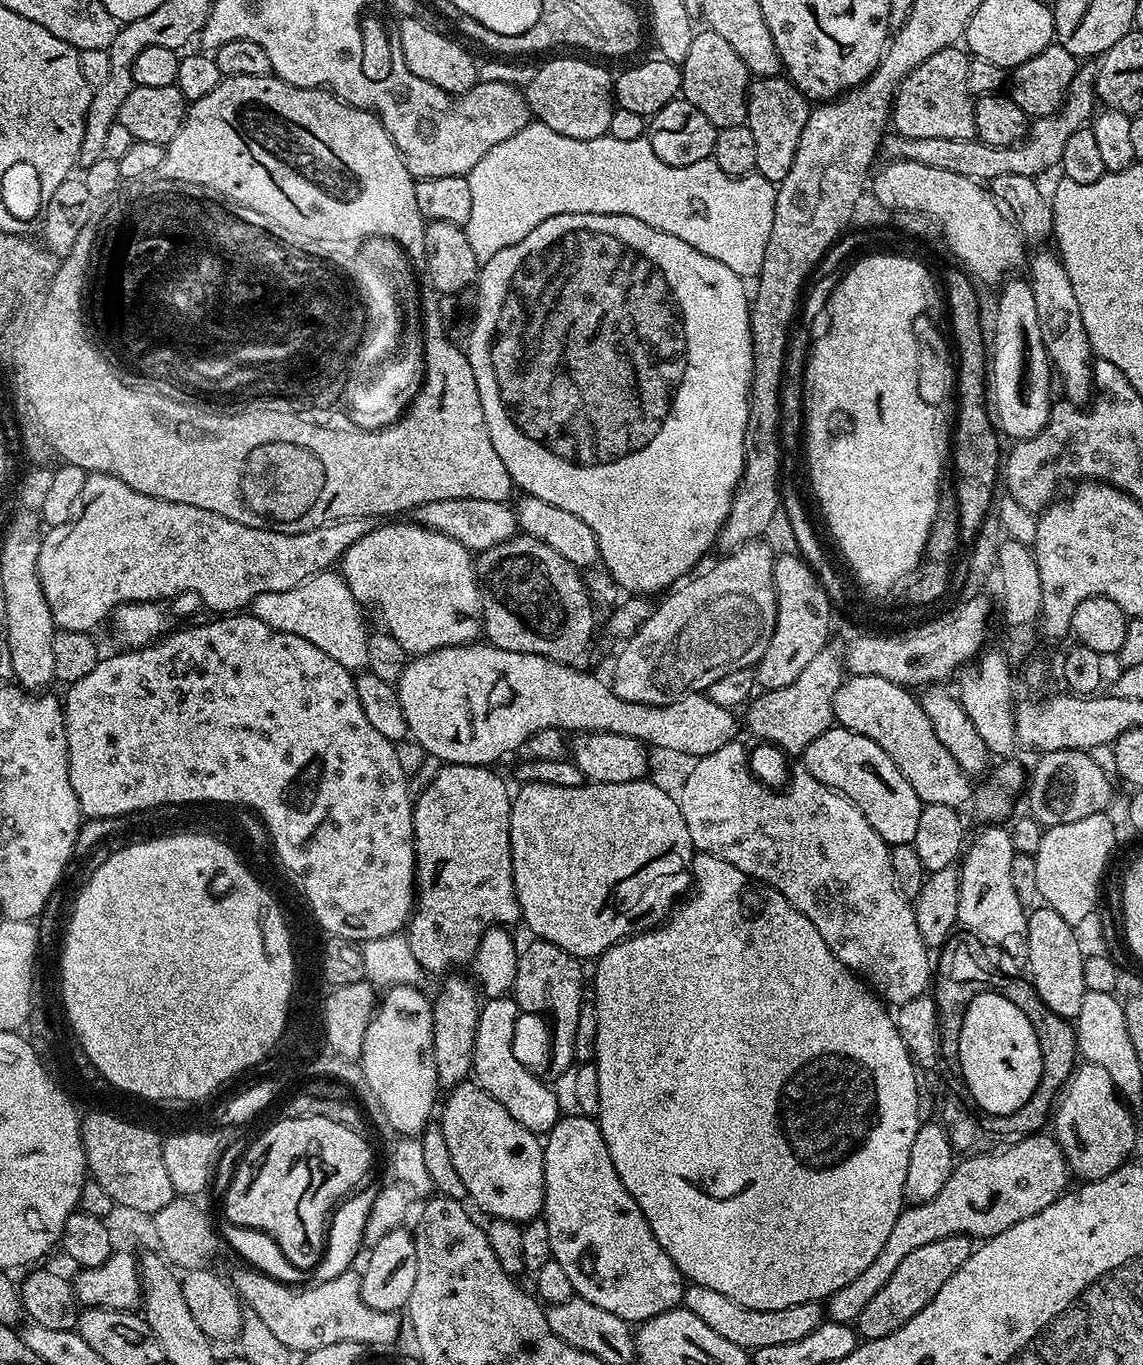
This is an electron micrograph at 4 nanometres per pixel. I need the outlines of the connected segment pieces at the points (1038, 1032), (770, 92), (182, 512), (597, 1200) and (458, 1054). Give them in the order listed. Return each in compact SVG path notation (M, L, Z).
M1019 976L1013 977L1009 985L1006 986L1006 998L1010 999L1013 1004L1026 1014L1031 1026L1034 1028L1035 1037L1038 1038L1038 1046L1042 1053L1042 1070L1043 1074L1039 1078L1038 1086L1035 1087L1034 1093L1026 1100L1026 1104L1021 1111L1028 1115L1027 1131L1032 1134L1039 1133L1044 1123L1049 1123L1053 1115L1054 1107L1061 1093L1061 1090L1071 1079L1072 1073L1078 1064L1079 1048L1077 1046L1077 1036L1075 1025L1065 1016L1054 1014L1052 1010L1038 994L1031 981L1020 979Z
M783 75L761 76L748 85L748 119L746 125L754 134L757 164L755 171L765 176L772 184L779 185L794 166L794 154L802 138L802 126L810 111L810 101L796 85Z
M93 472L85 479L84 496L96 497L79 509L78 517L71 521L67 530L63 527L48 528L43 533L36 567L57 629L79 632L92 632L95 624L103 620L105 623L111 617L112 609L120 604L168 602L182 592L195 594L205 609L216 611L213 613L239 613L247 609L258 594L290 590L311 576L329 571L358 537L366 535L370 527L367 519L357 518L335 520L333 524L323 524L305 532L271 532L268 528L251 528L242 522L230 522L230 518L222 518L222 514L214 514L198 506L147 496L107 472Z
M561 1115L543 1146L542 1218L550 1230L552 1259L566 1270L573 1293L629 1322L643 1322L681 1307L684 1275L670 1262L670 1254L658 1246L650 1222L622 1186L599 1123L590 1116Z
M452 974L432 1000L432 1025L434 1026L434 1070L439 1087L451 1090L465 1083L472 1076L474 1062L474 1038L482 1007L476 1001L477 989L467 984L462 977Z

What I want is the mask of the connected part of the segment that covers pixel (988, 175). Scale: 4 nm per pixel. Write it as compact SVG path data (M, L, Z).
M1081 63L1070 82L1068 95L1059 112L1055 112L1053 116L1035 117L1031 121L1027 136L1015 144L984 144L979 138L970 140L966 138L914 138L911 140L899 134L888 134L882 141L883 155L888 155L887 159L892 162L900 160L920 162L922 166L934 166L934 170L950 170L950 174L962 174L962 178L981 182L991 182L994 178L1002 178L1002 174L1022 174L1023 176L1040 178L1043 172L1048 172L1051 168L1055 169L1059 165L1062 150L1066 147L1066 141L1070 139L1070 134L1074 134L1074 130L1085 127L1093 119L1098 108L1096 69L1095 63Z

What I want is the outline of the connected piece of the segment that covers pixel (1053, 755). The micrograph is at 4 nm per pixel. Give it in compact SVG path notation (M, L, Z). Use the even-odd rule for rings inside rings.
M1063 748L1057 752L1045 752L1039 757L1033 768L1030 768L1030 779L1026 784L1026 800L1028 796L1027 811L1037 822L1045 828L1062 826L1062 822L1078 822L1078 818L1090 818L1090 814L1105 811L1114 799L1110 774L1094 762L1094 758L1079 748Z

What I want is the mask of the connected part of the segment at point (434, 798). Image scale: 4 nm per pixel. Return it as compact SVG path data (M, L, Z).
M449 764L441 767L441 772L421 790L420 796L415 797L412 810L412 825L416 835L416 899L412 909L412 917L406 925L406 935L410 942L410 950L414 958L423 966L425 973L444 972L451 973L459 964L466 965L473 959L478 950L479 940L485 931L493 926L512 926L512 923L521 919L520 903L514 890L514 874L512 873L512 851L510 850L510 814L512 813L513 793L508 792L508 784L499 776L492 772L491 767L483 764Z

